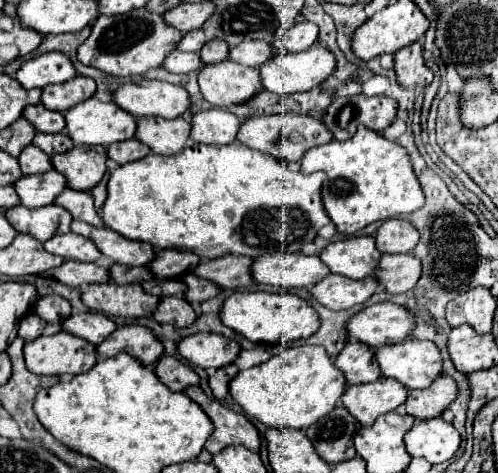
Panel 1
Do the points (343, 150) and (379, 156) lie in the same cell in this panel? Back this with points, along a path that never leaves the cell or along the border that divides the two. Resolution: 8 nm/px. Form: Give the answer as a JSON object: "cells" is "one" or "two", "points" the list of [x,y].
{"cells":"one","points":[[360,143]]}

